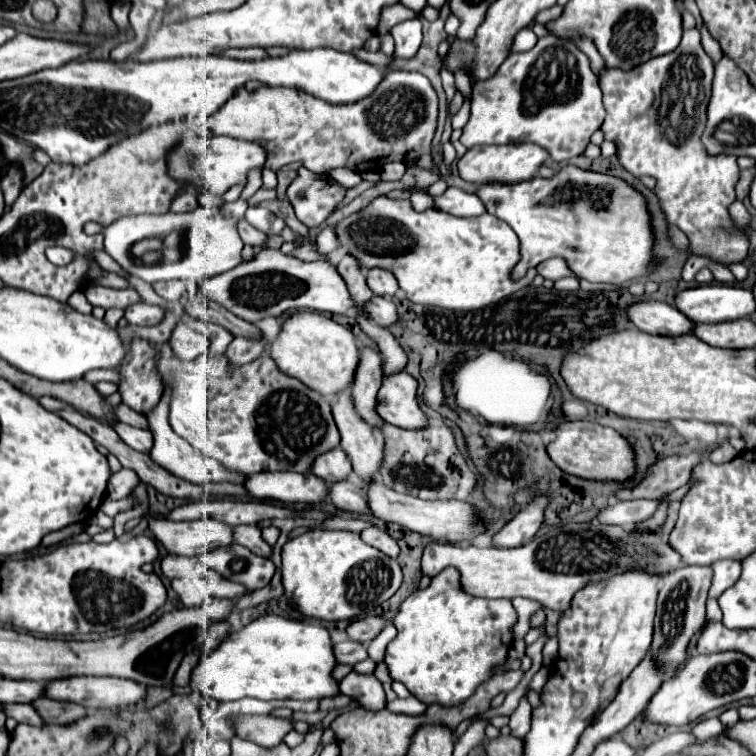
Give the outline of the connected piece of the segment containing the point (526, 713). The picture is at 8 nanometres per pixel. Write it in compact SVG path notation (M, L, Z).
M522 697L518 709L510 715L510 723L508 723L508 725L510 725L510 735L512 735L512 737L522 739L522 737L528 733L528 729L530 729L530 713L532 713L532 707L530 707L530 703Z

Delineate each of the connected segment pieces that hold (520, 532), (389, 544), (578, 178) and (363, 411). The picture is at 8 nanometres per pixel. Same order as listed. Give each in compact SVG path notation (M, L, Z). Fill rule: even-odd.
M538 493L526 507L518 511L518 515L502 527L500 533L492 537L494 547L518 547L528 541L530 535L536 535L544 521L544 511L550 505L550 497Z
M370 527L370 529L366 529L366 531L362 531L360 533L360 537L368 543L368 545L372 545L372 547L376 547L376 549L380 549L382 553L386 553L388 557L398 557L398 543L384 531L384 529L378 529L378 527Z
M568 165L552 179L532 177L526 183L514 183L514 187L500 187L500 183L488 183L478 187L476 195L482 199L486 211L506 221L520 239L522 259L512 271L514 279L520 279L522 275L526 275L530 267L536 267L546 259L562 257L576 275L592 283L620 285L624 281L646 275L648 265L654 259L652 257L654 237L650 229L650 215L646 211L646 201L638 191L628 187L622 179Z
M358 341L358 351L360 351L360 363L358 363L358 371L354 373L354 383L352 383L354 407L366 423L380 427L384 421L374 411L376 393L382 385L380 353L362 345L360 341Z

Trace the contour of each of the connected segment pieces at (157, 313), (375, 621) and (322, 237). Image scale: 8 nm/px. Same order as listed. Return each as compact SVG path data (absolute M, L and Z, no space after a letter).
M144 301L124 309L126 321L132 325L158 325L164 319L164 309L158 305L148 305Z
M364 617L364 619L352 621L346 627L346 633L348 633L348 639L368 645L382 631L384 625L386 625L386 621L382 617Z
M332 225L324 227L320 231L320 235L316 237L316 247L318 247L318 251L322 255L330 255L338 247L338 235L336 235L336 231L334 231Z

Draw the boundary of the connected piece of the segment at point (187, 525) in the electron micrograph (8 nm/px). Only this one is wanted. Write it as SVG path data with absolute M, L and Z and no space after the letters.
M150 519L148 523L152 537L174 555L202 555L216 547L232 543L232 527L214 519L202 521L170 521Z

